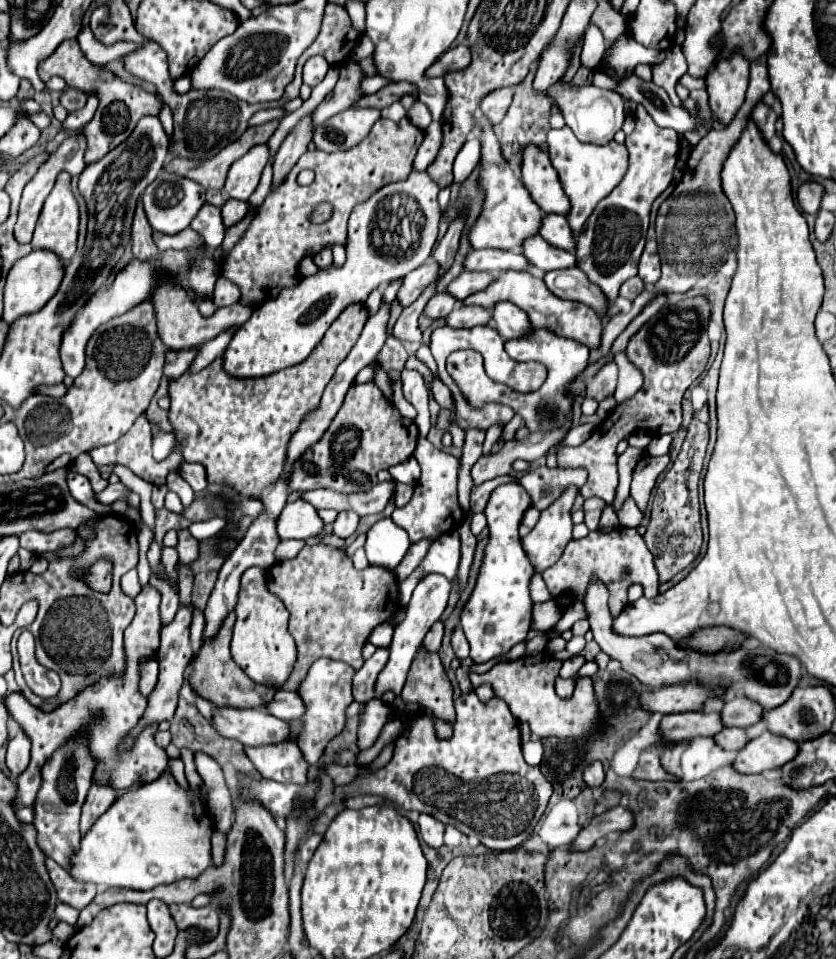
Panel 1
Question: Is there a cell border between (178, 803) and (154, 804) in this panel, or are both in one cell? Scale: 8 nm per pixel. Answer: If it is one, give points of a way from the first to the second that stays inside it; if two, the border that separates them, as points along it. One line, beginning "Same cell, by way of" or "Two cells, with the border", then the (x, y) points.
Same cell, by way of (167, 804)

